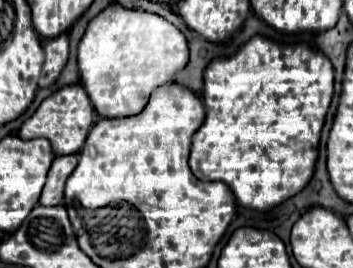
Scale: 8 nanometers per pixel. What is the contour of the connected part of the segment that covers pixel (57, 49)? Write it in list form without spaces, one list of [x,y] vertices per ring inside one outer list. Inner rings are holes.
[[[60,34],[52,40],[46,40],[44,44],[46,52],[46,62],[42,66],[42,76],[40,76],[40,88],[46,88],[54,84],[54,80],[60,76],[66,60],[68,60],[68,36]]]

